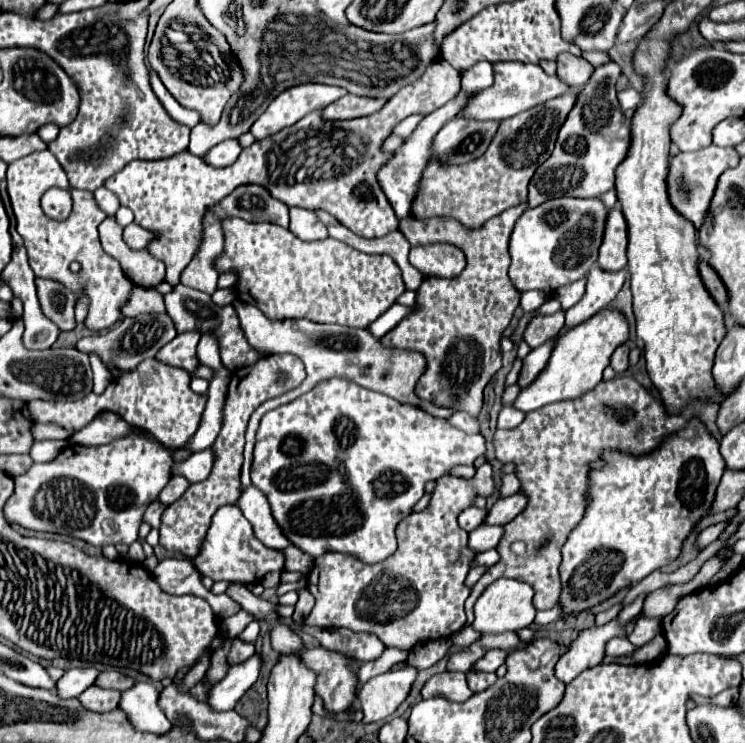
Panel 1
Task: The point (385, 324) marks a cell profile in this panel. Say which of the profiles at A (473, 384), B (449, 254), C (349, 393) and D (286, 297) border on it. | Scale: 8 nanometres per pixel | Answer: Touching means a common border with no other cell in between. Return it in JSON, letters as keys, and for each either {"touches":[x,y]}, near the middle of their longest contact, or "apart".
{"A":{"touches":[398,323]},"B":"apart","C":"apart","D":{"touches":[381,314]}}

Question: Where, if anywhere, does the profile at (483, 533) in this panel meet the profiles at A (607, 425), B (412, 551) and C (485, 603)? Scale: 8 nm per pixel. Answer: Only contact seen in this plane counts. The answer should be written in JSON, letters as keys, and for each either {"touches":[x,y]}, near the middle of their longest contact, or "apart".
{"A":{"touches":[501,538]},"B":{"touches":[469,544]},"C":"apart"}

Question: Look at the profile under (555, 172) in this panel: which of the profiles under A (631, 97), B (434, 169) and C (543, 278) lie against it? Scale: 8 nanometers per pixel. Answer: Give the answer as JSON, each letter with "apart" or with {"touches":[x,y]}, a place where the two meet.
{"A":{"touches":[619,102]},"B":{"touches":[550,153]},"C":{"touches":[563,196]}}

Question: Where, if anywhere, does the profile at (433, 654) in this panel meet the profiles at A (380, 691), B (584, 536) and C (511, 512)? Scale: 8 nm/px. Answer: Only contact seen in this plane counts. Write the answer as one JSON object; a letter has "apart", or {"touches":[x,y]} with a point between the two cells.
{"A":{"touches":[413,665]},"B":"apart","C":"apart"}

